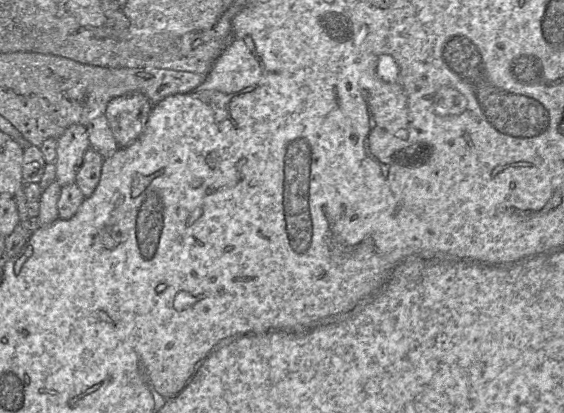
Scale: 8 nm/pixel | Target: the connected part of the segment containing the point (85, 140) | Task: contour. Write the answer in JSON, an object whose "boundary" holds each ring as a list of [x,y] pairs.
{"boundary":[[[81,124],[69,126],[57,139],[56,181],[61,187],[75,182],[84,153],[90,147],[87,129]]]}

